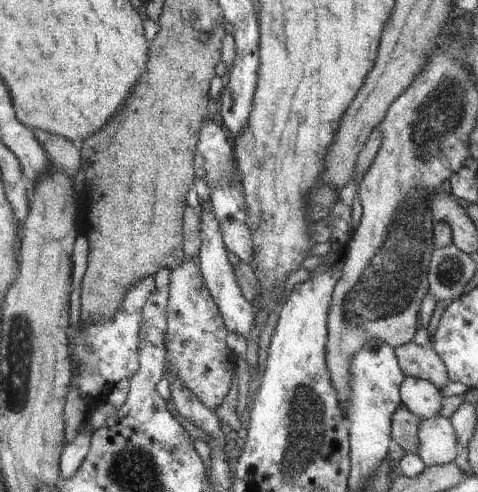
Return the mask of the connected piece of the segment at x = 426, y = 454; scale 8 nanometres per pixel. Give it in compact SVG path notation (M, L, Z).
M449 418L423 420L419 427L419 452L416 454L425 467L452 463L457 454L457 435Z

